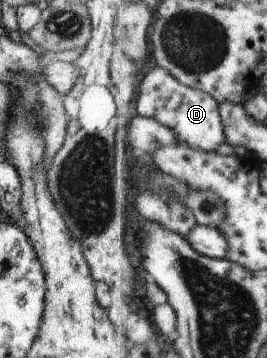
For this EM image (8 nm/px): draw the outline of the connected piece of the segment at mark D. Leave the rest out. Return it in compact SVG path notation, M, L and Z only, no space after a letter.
M149 64L140 81L136 110L144 117L156 118L178 134L179 143L202 151L217 151L227 141L226 126L221 114L221 102L211 93L183 84L166 68Z

